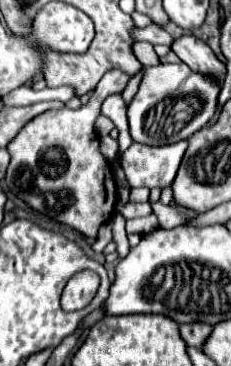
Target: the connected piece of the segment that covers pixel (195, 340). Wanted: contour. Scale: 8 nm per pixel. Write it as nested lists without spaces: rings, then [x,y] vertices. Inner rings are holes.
[[[204,323],[180,325],[182,339],[186,341],[186,345],[192,345],[192,347],[202,347],[210,333],[212,333],[212,325],[204,325]]]

